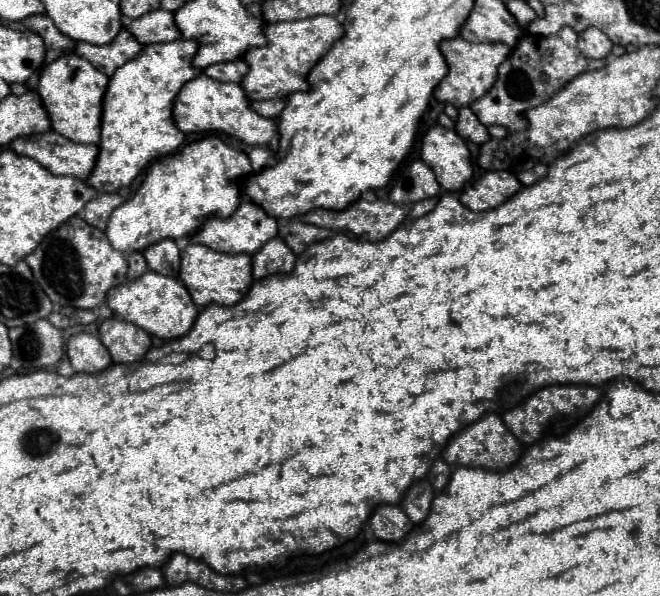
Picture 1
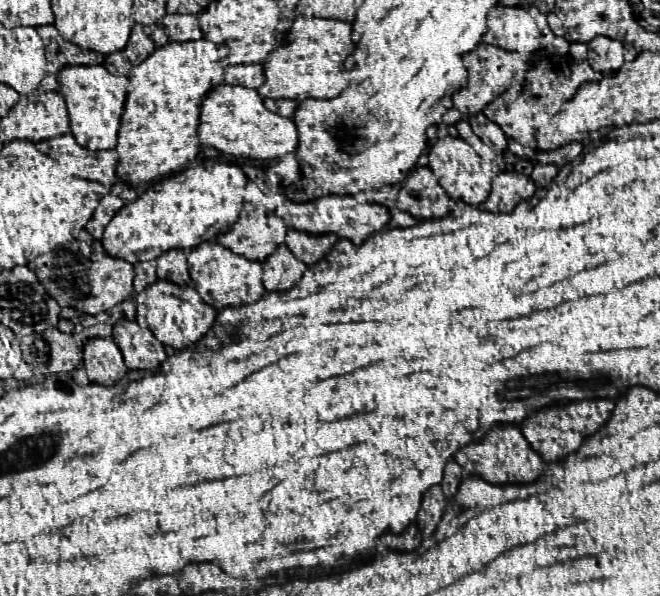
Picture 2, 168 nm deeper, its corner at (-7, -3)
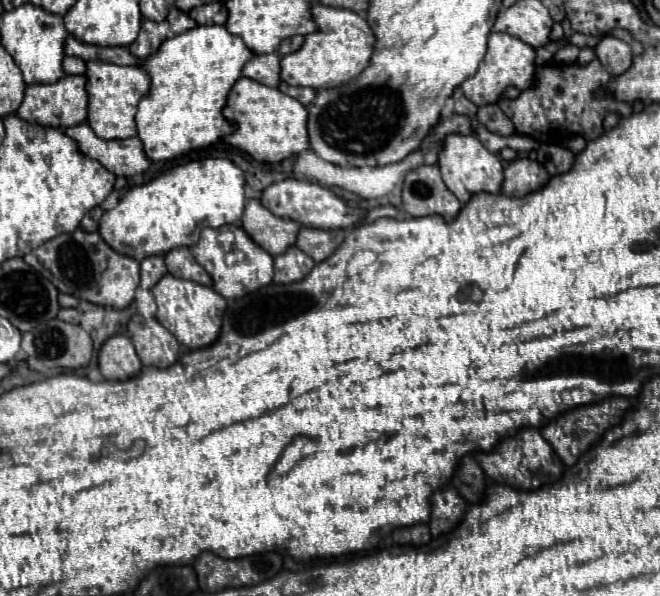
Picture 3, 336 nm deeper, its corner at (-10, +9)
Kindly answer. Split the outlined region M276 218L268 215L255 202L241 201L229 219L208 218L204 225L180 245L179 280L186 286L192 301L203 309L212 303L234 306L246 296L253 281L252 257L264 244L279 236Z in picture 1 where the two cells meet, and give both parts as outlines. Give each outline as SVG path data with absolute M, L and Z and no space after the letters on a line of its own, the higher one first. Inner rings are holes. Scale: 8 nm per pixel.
M241 201L238 209L229 219L208 218L204 225L187 241L201 243L221 253L254 255L264 247L264 244L279 236L279 224L276 218L268 215L262 207L255 202Z
M184 241L180 245L181 265L179 280L186 286L192 301L197 307L203 309L212 303L234 306L246 296L253 281L253 264L251 255L240 253L230 254L214 251L201 243Z

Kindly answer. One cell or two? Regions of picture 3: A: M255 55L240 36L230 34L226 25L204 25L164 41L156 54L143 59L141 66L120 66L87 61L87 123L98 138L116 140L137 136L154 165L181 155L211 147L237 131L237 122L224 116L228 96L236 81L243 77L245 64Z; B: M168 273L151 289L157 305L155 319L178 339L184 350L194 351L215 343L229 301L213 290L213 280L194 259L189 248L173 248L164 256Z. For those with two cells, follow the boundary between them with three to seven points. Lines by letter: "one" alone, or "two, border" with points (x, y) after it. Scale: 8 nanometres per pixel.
A: two, border (140, 67), (149, 74), (150, 85), (147, 94), (137, 104), (134, 117), (137, 135)
B: two, border (168, 273), (190, 279), (212, 287)

